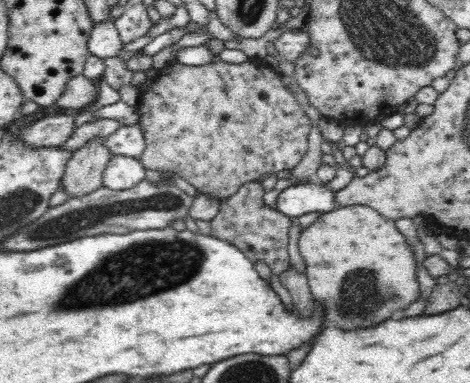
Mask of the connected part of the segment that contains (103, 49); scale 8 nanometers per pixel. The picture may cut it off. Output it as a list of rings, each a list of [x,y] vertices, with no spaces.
[[[109,17],[100,21],[91,31],[87,41],[87,52],[103,59],[118,57],[127,62],[133,57],[133,52],[123,50],[123,43],[115,28],[114,18]]]

